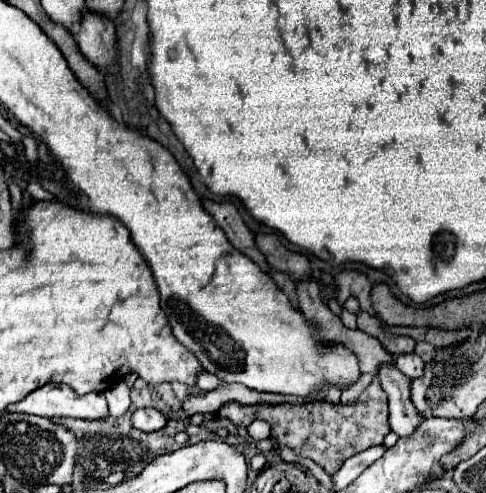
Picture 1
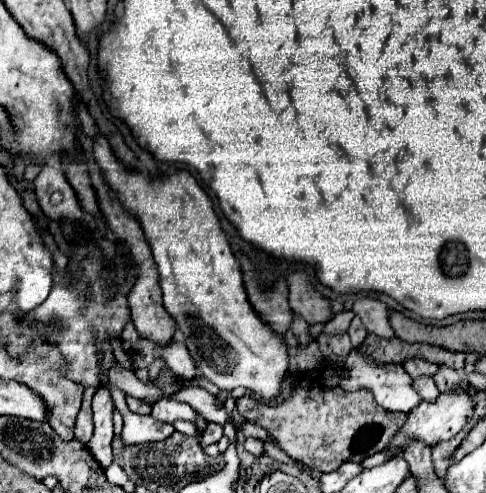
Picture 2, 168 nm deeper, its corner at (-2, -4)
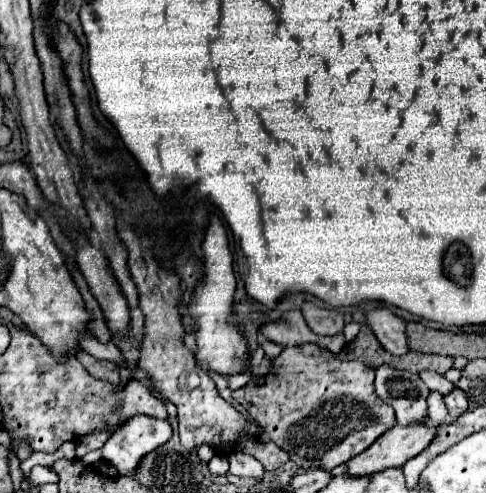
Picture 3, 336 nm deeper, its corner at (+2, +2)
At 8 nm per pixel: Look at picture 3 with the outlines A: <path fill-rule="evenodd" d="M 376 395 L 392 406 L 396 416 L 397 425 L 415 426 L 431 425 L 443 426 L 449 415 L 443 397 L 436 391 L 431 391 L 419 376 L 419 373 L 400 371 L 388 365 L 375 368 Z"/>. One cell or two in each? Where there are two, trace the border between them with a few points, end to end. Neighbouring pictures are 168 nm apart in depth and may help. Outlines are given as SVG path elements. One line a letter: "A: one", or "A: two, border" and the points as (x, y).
A: two, border (431, 391), (426, 399), (428, 423)

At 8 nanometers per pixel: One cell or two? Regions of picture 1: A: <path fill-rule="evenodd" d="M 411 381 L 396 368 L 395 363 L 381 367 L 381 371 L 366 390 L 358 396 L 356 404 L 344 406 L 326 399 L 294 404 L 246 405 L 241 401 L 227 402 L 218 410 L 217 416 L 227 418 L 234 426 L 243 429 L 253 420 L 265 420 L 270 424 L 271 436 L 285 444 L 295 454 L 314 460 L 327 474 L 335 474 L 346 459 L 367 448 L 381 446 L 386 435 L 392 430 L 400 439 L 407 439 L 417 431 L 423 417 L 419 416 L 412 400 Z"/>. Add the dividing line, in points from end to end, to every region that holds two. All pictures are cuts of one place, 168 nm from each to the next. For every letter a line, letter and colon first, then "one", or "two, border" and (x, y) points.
A: two, border (376, 375), (386, 395), (388, 423), (391, 429)

